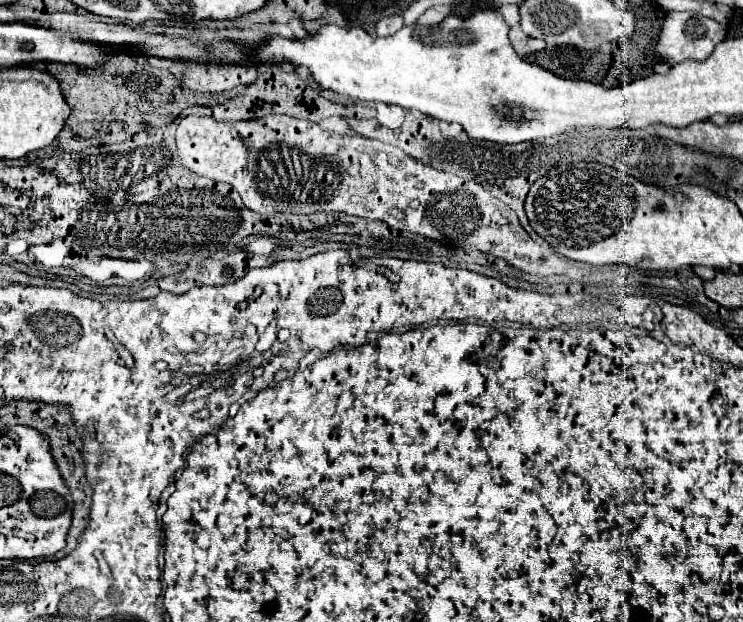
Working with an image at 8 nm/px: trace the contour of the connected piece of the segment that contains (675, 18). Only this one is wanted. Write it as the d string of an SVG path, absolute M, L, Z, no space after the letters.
M670 13L662 25L660 37L654 43L654 51L668 63L678 65L682 61L704 61L710 57L714 47L726 37L726 29L714 19L702 17L698 13Z

